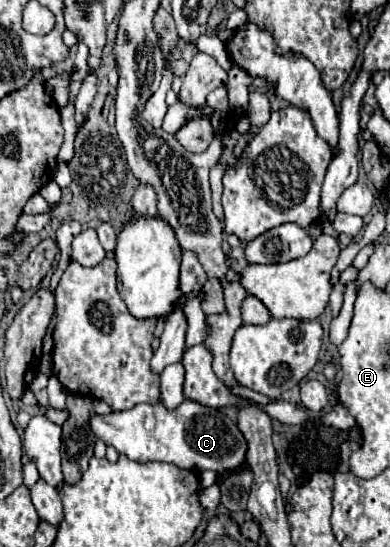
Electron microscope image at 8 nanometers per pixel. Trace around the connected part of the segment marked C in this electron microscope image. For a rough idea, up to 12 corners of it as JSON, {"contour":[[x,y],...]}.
{"contour":[[191,399],[95,415],[105,445],[139,463],[225,475],[247,441]]}

